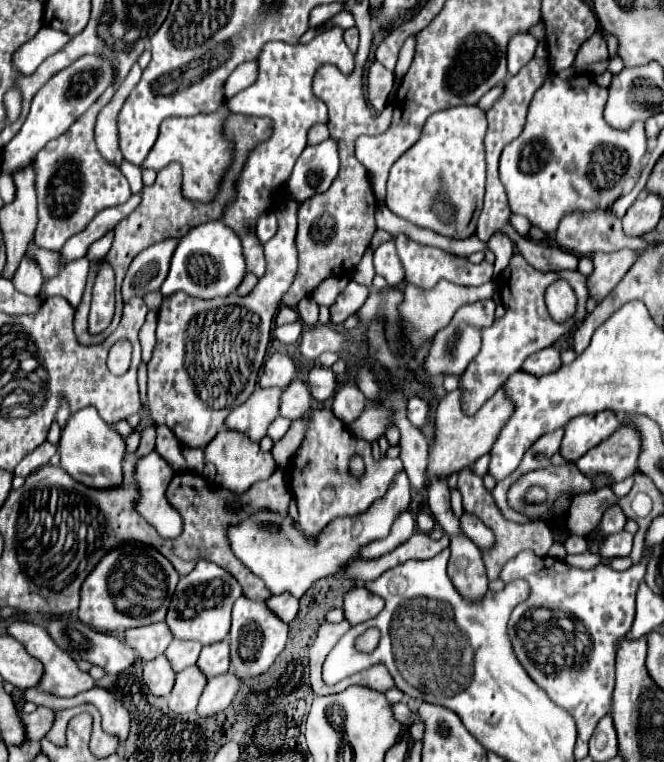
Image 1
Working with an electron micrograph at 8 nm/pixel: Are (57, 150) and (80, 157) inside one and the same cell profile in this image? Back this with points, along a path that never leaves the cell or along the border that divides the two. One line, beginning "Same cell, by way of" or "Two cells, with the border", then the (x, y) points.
Same cell, by way of (68, 156)

